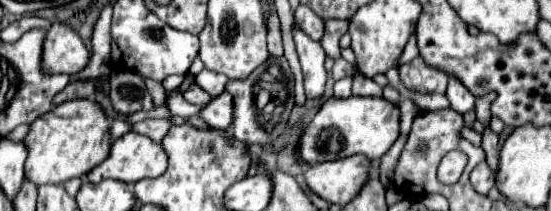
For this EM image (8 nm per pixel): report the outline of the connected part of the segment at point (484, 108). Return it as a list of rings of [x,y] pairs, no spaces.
[[[488,95],[488,97],[478,97],[476,99],[476,117],[478,121],[486,127],[490,125],[490,101],[494,99],[494,95]]]

